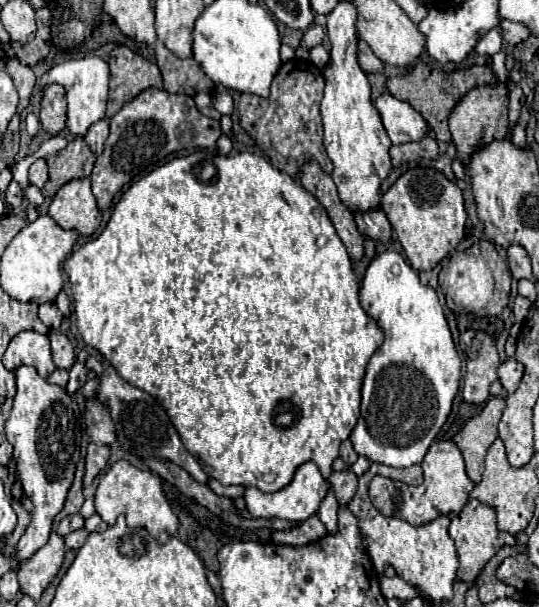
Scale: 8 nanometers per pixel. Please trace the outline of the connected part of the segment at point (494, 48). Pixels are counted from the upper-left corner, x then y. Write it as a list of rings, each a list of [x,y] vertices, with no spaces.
[[[493,27],[487,35],[481,37],[481,43],[475,45],[475,51],[479,55],[495,55],[503,45],[503,39],[501,39],[501,31],[497,31],[497,27]]]

